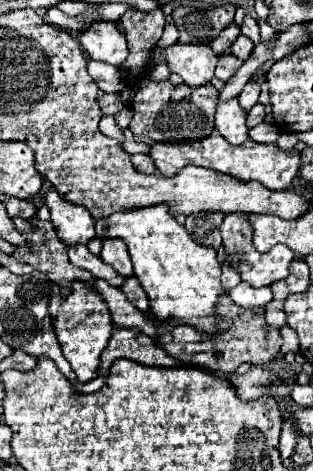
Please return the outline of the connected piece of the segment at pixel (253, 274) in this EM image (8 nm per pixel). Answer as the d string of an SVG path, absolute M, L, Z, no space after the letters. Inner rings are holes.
M246 213L226 215L220 231L222 231L222 245L226 249L232 269L236 269L242 275L242 279L248 281L250 285L266 287L288 275L288 267L290 267L290 261L294 259L294 253L286 245L276 245L276 249L270 249L268 253L258 253L252 245L252 225L250 225Z

